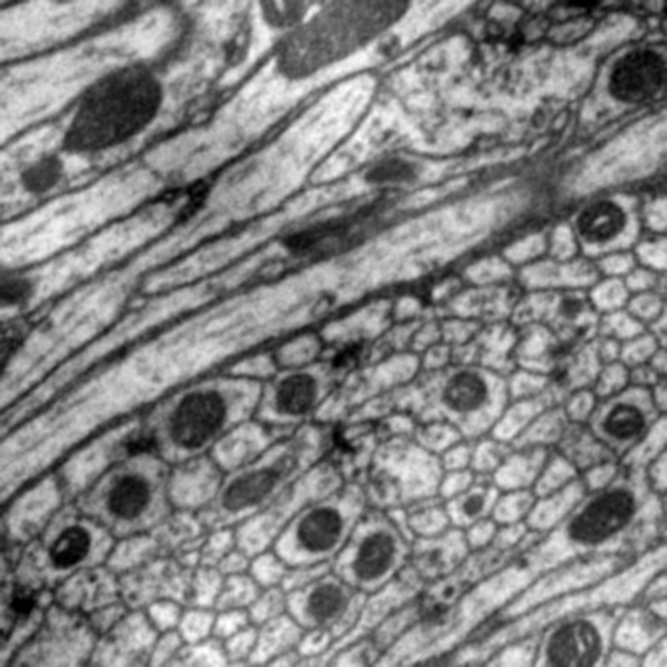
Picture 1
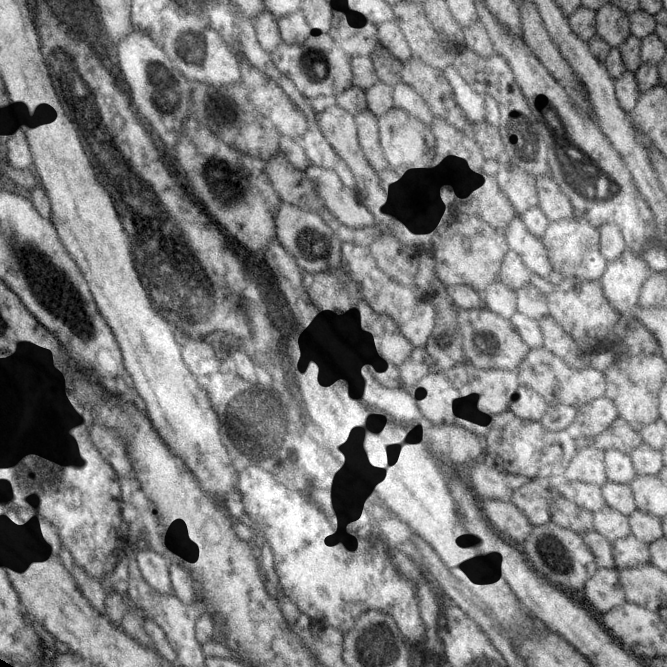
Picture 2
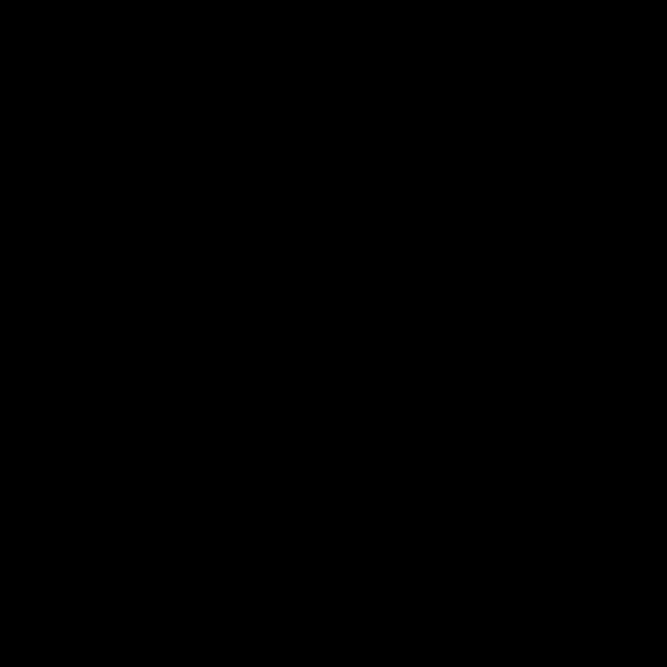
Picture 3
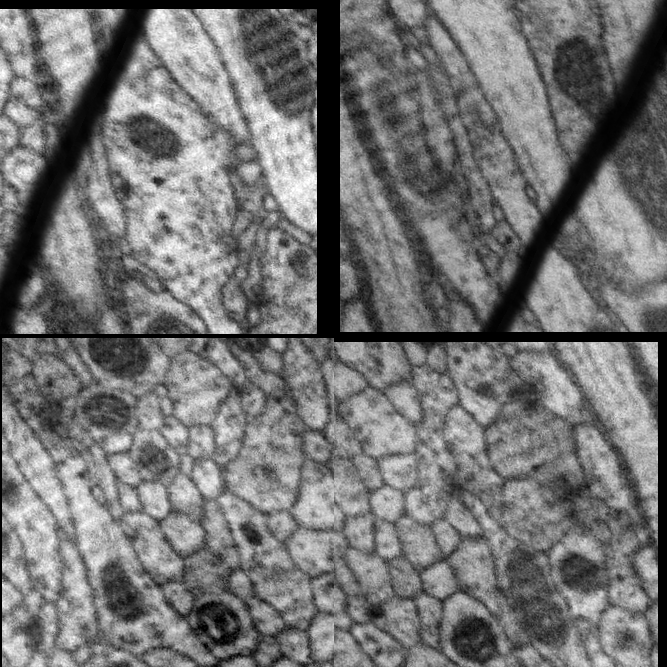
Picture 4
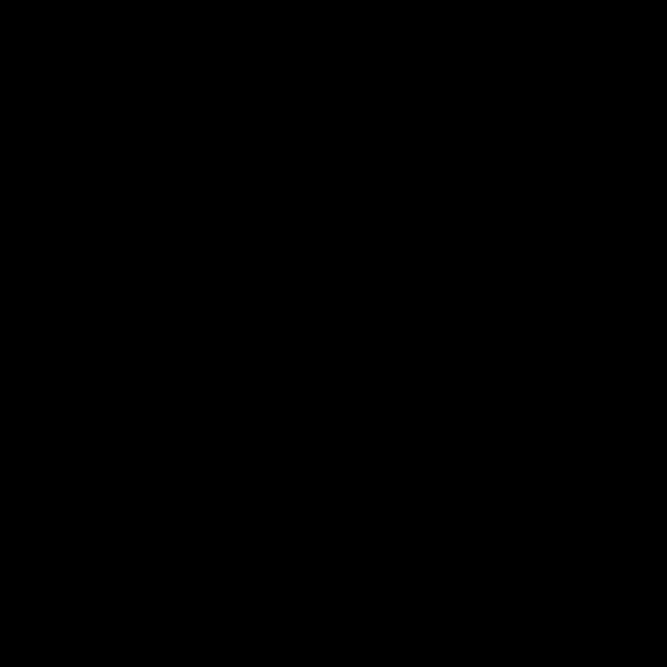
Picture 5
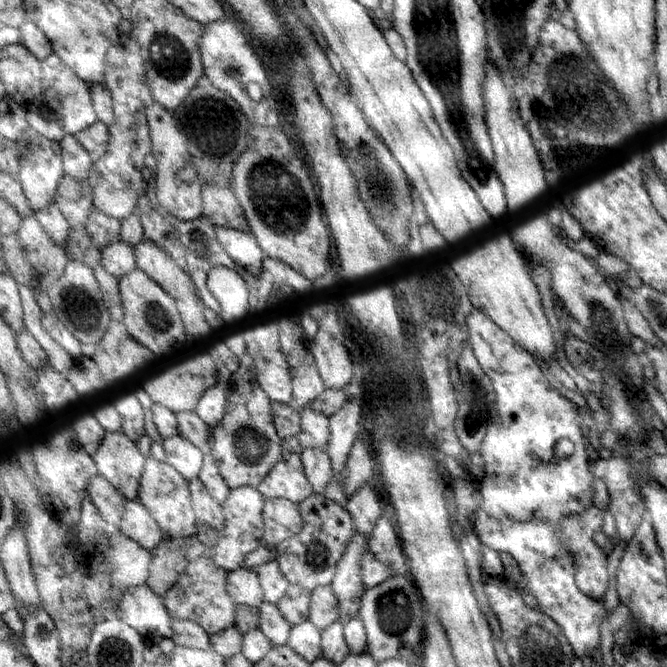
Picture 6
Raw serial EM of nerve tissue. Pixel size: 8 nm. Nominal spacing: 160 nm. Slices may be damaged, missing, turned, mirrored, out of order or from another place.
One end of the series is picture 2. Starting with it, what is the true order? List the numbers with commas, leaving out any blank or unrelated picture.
2, 6, 1, 4

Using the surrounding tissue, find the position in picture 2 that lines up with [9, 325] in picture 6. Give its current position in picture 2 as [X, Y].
[491, 37]

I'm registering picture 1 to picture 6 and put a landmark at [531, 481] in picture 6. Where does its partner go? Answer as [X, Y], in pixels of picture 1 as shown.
[460, 108]

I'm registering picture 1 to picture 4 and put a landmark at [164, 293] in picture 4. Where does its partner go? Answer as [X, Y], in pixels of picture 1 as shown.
[594, 91]

